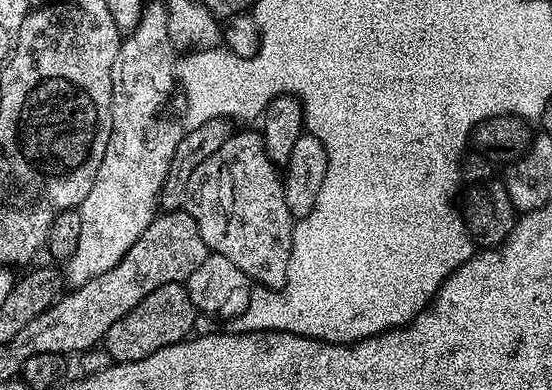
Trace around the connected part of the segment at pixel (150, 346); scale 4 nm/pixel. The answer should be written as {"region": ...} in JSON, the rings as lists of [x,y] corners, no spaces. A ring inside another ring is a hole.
{"region":[[[180,282],[164,284],[156,288],[128,316],[116,320],[112,328],[108,328],[104,339],[104,349],[111,363],[144,360],[144,356],[152,356],[152,352],[160,352],[160,348],[168,348],[172,344],[182,342],[195,333],[194,321],[199,321],[198,309],[192,304],[192,296],[188,296],[185,285]]]}

